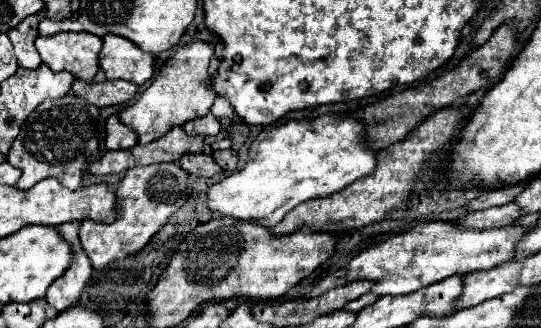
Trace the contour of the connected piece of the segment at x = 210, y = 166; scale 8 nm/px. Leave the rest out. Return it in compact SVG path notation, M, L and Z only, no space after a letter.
M182 155L180 157L180 167L186 171L186 173L192 173L192 175L198 175L198 177L212 177L216 173L220 173L220 165L216 165L216 161L210 157L210 155Z

